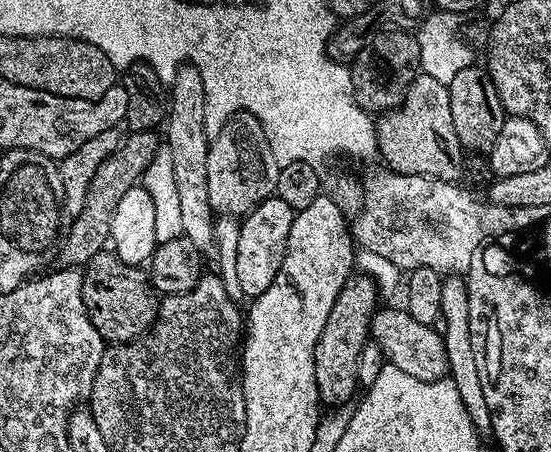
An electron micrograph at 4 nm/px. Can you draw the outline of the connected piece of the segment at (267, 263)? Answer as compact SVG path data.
M270 197L240 220L235 277L239 277L242 296L255 297L263 293L263 289L267 289L271 281L275 281L275 273L279 273L279 265L283 265L283 257L287 253L287 237L291 233L294 214L287 201Z

